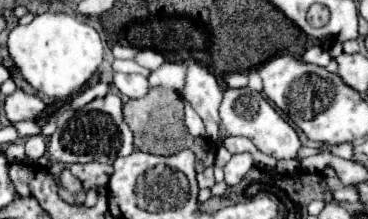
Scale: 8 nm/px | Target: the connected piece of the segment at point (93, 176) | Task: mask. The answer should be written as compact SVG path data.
M88 162L88 164L54 164L50 170L62 170L70 168L74 176L78 176L84 182L84 190L96 188L96 190L106 190L110 176L114 168L110 164L100 164L100 162Z

